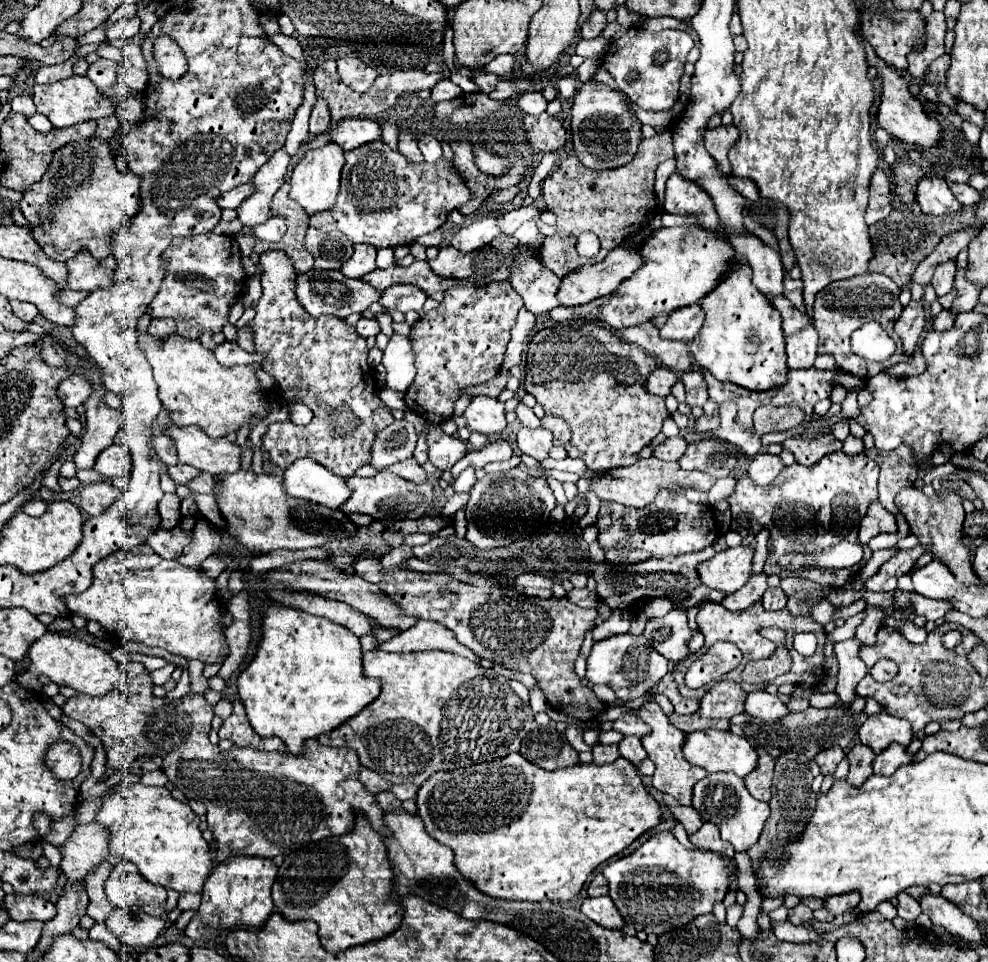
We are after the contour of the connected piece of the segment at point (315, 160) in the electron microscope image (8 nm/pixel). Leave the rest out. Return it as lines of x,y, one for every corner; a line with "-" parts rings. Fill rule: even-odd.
324,144
322,148
314,148
314,150
308,150
304,154
304,158
296,164
296,168
292,170
292,176
290,176
290,196
308,212
308,214
314,214
314,212
320,212
320,210
328,210
332,208
334,200
336,200
336,194
338,194
338,186
340,186
340,172
342,172
342,166
344,166
344,150
338,146
338,144

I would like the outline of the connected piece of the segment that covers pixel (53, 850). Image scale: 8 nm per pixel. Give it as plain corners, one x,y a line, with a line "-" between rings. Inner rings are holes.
41,841
43,847
43,855
48,859
50,865
59,867
62,855
58,847

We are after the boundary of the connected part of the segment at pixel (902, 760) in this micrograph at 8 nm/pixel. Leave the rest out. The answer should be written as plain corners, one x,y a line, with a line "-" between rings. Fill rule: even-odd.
890,744
884,752
880,752
874,760
874,774
882,774
882,776
890,776
896,772
896,768
900,764
908,764
912,762
912,758
906,754
906,748
900,744

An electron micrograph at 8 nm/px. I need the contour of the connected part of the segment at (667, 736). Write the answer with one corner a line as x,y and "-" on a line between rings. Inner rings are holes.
646,700
638,710
636,714
652,728
652,732
648,736
642,738
642,744
648,752
648,758
654,762
656,766
656,772
652,776
652,786
658,790
658,792
666,792
670,796
674,796
680,804
688,806
690,800
692,800
692,788
694,784
704,778
708,772
704,772
704,768
696,768
694,764
688,764
684,760
684,754
682,754
682,746
684,746
684,736
686,732
680,732
676,726
670,724
668,716
660,710
660,706
654,702
654,700

